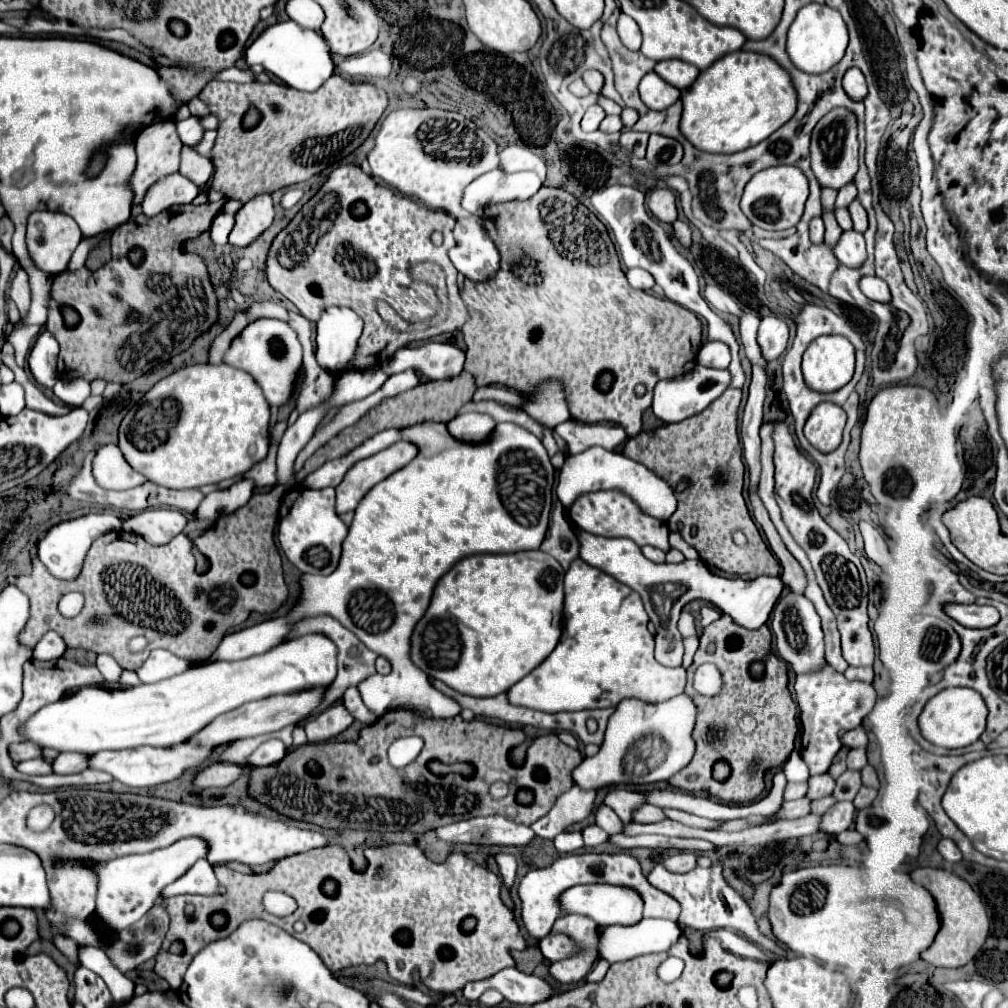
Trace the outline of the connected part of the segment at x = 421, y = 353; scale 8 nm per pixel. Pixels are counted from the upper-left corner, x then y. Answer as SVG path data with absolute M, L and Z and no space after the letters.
M427 343L419 349L403 347L393 357L381 363L387 375L395 375L405 369L415 369L429 379L449 379L463 371L463 351L449 343Z

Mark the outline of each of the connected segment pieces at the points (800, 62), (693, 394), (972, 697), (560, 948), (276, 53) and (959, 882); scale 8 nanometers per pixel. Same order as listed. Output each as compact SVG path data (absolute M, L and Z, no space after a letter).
M809 3L799 9L795 21L789 27L787 53L801 71L817 75L829 71L833 65L837 65L843 59L847 43L849 43L849 31L841 13L825 3Z
M697 365L697 367L693 367L691 371L687 371L685 375L677 377L677 379L659 381L655 385L655 397L653 397L651 408L655 417L661 419L663 423L679 423L679 421L683 421L681 419L683 411L685 411L685 419L695 415L695 413L701 413L727 387L729 387L729 371L727 369L709 369L709 367Z
M949 687L945 691L937 693L933 699L929 699L929 703L925 705L925 709L919 717L921 735L939 747L947 747L947 749L967 747L967 745L975 743L981 737L981 733L985 731L987 713L989 713L987 705L975 689Z
M549 931L549 933L543 937L543 941L539 943L539 947L541 947L543 957L545 957L549 963L555 963L555 961L561 961L561 959L573 955L577 945L575 945L575 941L573 941L571 937L567 937L565 933L553 933L553 931Z
M293 21L271 25L257 37L253 43L253 65L255 63L299 91L317 91L335 71L329 41L319 31L293 25Z
M915 869L911 873L913 881L923 885L931 891L931 895L937 901L939 917L941 917L941 929L933 941L933 945L921 953L921 959L935 965L935 967L963 967L967 965L983 947L987 933L989 933L989 917L985 911L985 903L979 897L979 893L973 891L973 887L961 879L959 875L945 871L945 869Z

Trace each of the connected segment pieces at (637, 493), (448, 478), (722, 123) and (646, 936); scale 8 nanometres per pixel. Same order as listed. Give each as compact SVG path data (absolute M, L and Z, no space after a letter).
M591 447L579 455L569 455L565 459L563 469L559 470L556 487L556 495L565 508L571 507L571 503L581 493L597 491L599 487L601 489L617 487L623 493L629 493L633 497L633 501L637 501L637 505L641 505L641 509L645 509L645 513L653 515L661 521L667 522L677 507L677 499L675 499L673 489L661 477L657 477L651 469L647 469L645 465L625 457L623 453L607 451L603 447Z
M429 423L429 439L419 441L417 447L419 447L421 451L419 451L419 455L417 455L407 467L395 471L389 479L377 483L377 485L361 499L359 507L355 509L355 517L353 517L353 521L349 527L349 535L347 535L345 541L343 541L343 555L341 555L341 561L339 561L339 567L335 569L335 573L331 573L331 575L327 575L327 577L321 577L321 575L303 575L303 581L301 581L301 583L303 583L301 601L299 601L297 607L291 609L291 613L289 613L287 617L269 619L269 621L263 621L263 623L253 625L253 627L249 627L249 629L241 629L241 631L235 631L235 633L231 633L231 635L225 635L223 641L219 643L217 651L213 653L213 661L217 661L217 659L237 661L237 659L245 659L245 657L251 657L251 655L257 655L257 653L265 653L265 651L269 651L273 645L279 645L281 641L285 641L285 637L287 637L287 633L289 633L289 623L293 623L293 621L297 621L297 619L301 619L301 617L305 617L305 615L311 617L311 615L323 615L323 613L325 613L325 615L331 615L331 617L339 619L341 625L347 627L351 633L355 633L371 651L375 651L377 655L385 657L385 659L391 663L391 673L389 673L387 677L369 677L369 679L365 679L358 685L363 703L365 703L377 717L381 717L381 715L385 715L389 709L397 709L397 707L413 709L413 711L417 711L417 713L421 713L421 715L429 715L429 717L455 717L455 715L461 713L461 705L459 705L453 697L449 697L449 695L437 691L437 689L431 685L429 677L427 677L417 665L413 665L413 661L411 661L411 657L409 657L409 645L411 645L413 629L415 629L417 621L425 615L425 611L427 611L427 607L429 607L429 603L431 603L431 595L433 595L433 589L435 589L437 581L439 581L457 561L461 561L463 557L475 555L475 553L517 553L517 551L539 549L541 541L545 539L545 531L547 531L547 521L549 521L549 511L551 511L551 491L553 491L555 469L553 469L553 465L551 465L551 461L549 461L549 457L547 457L547 451L545 451L543 443L541 443L537 437L533 437L533 433L521 429L519 425L513 425L513 423L497 423L495 429L493 429L493 433L491 433L491 439L489 439L487 443L475 443L475 445L473 445L473 443L461 443L461 441L453 439L443 423Z
M739 49L701 71L697 81L681 93L681 101L681 133L691 145L709 153L735 153L783 127L795 115L797 91L791 75L773 57Z
M641 919L637 925L631 927L621 927L621 925L611 925L599 931L599 939L597 939L597 955L610 964L616 962L627 961L631 957L637 955L647 955L647 953L663 953L669 951L679 935L681 935L681 927L673 921L667 919Z

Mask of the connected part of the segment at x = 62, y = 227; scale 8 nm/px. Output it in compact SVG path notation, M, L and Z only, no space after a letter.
M35 211L29 215L29 223L27 223L27 251L29 257L33 261L33 265L45 273L57 275L63 273L67 269L67 263L75 251L75 247L79 245L79 241L83 239L81 229L77 227L77 223L65 215L65 213L47 213L47 211Z

